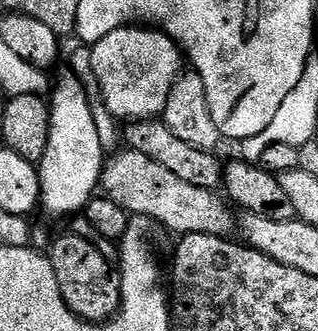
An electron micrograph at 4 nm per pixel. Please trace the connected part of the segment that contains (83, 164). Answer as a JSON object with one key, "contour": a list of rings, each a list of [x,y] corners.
{"contour":[[[65,72],[56,82],[54,79],[49,90],[49,144],[37,169],[42,209],[59,218],[86,211],[87,203],[100,189],[103,177],[105,153],[93,120],[89,95],[85,91],[86,87],[72,72]]]}

